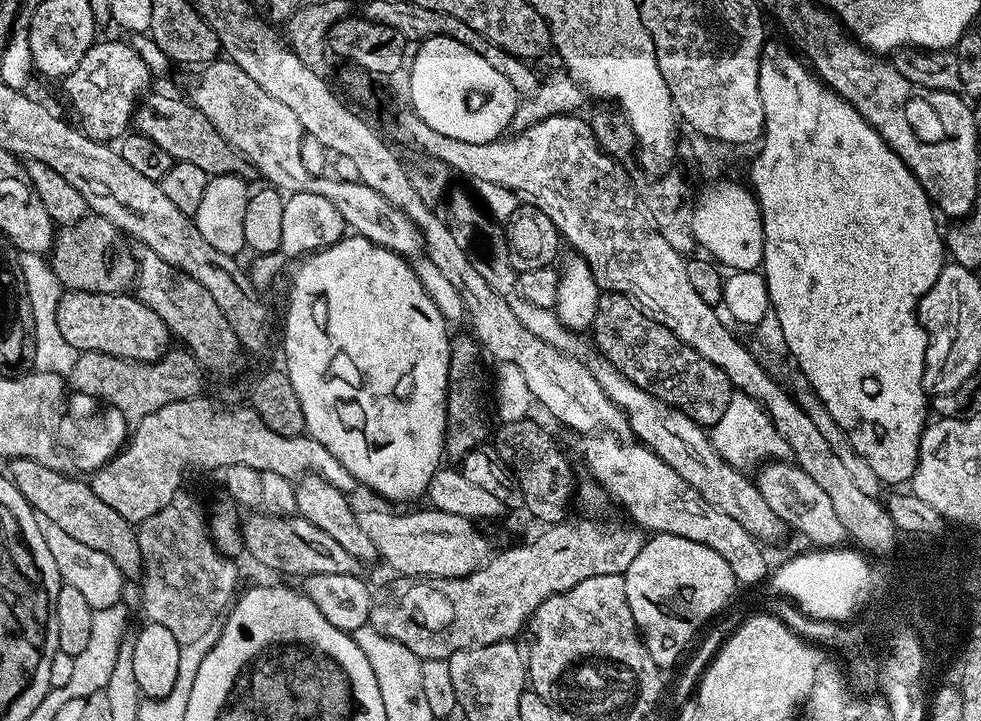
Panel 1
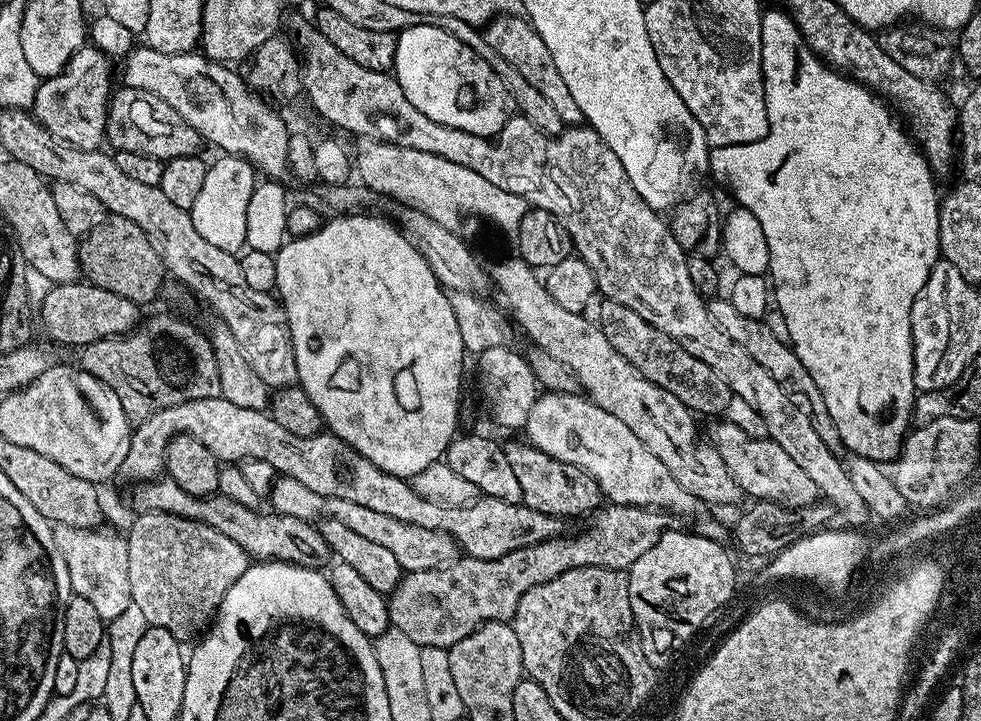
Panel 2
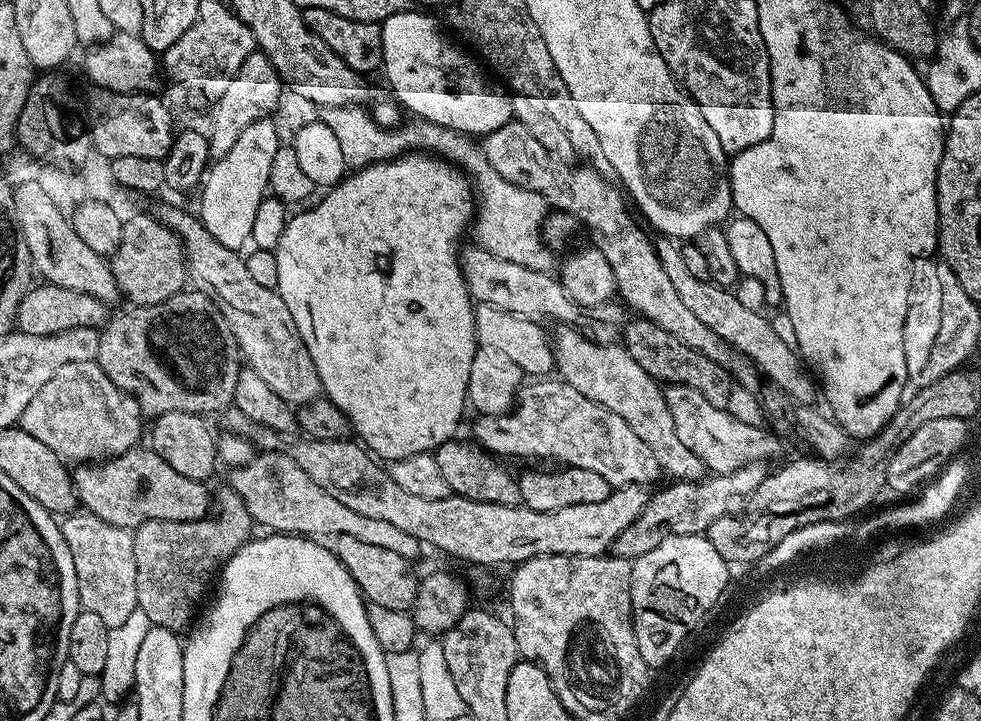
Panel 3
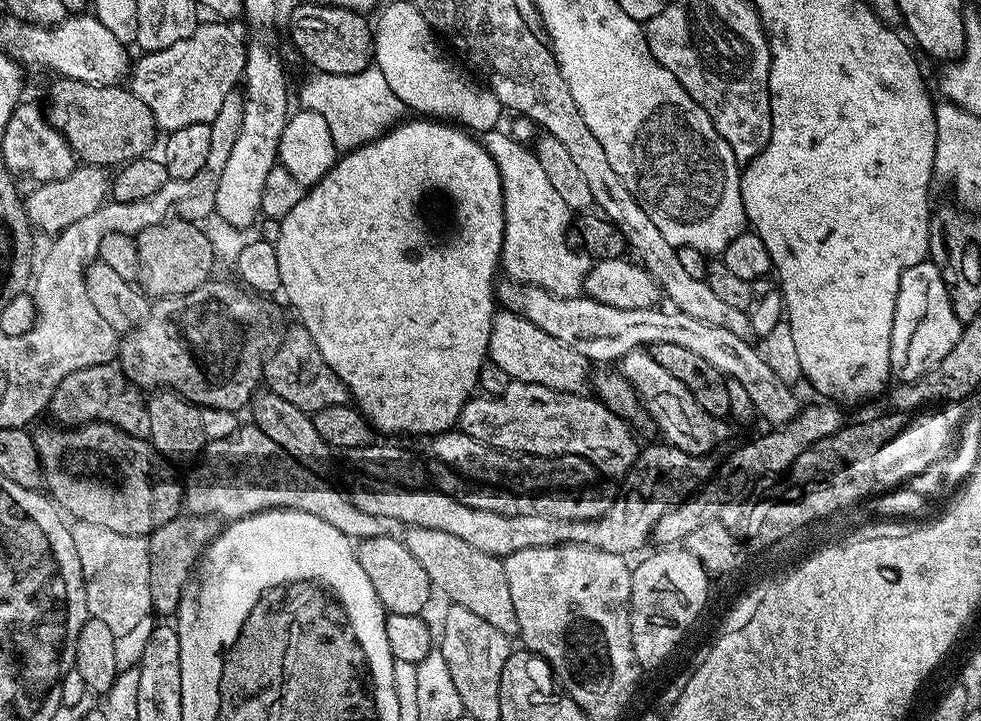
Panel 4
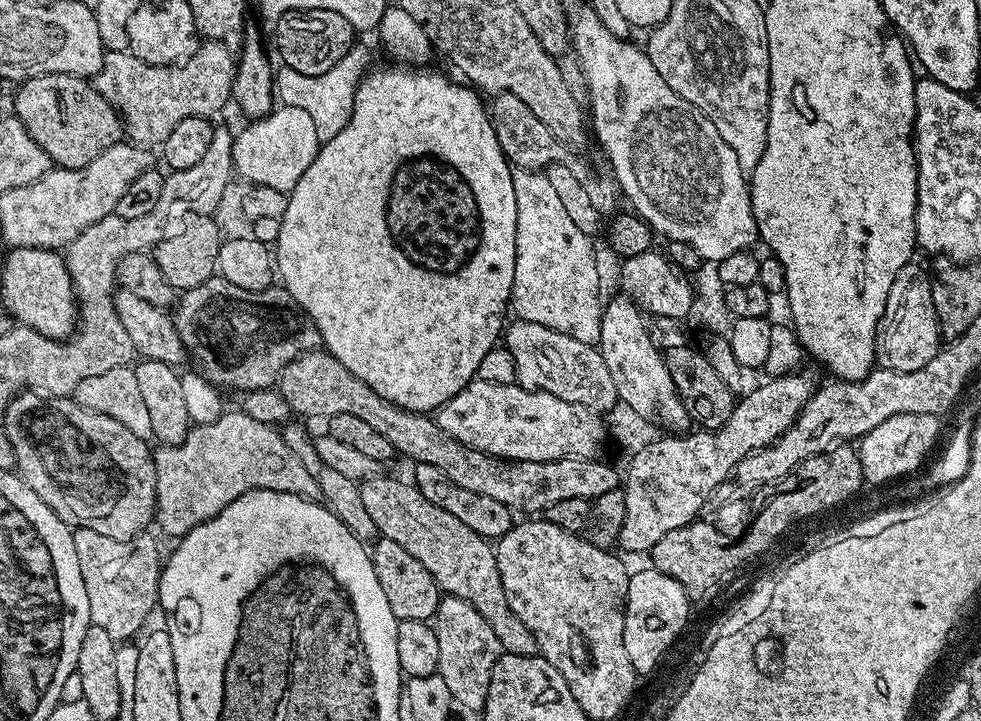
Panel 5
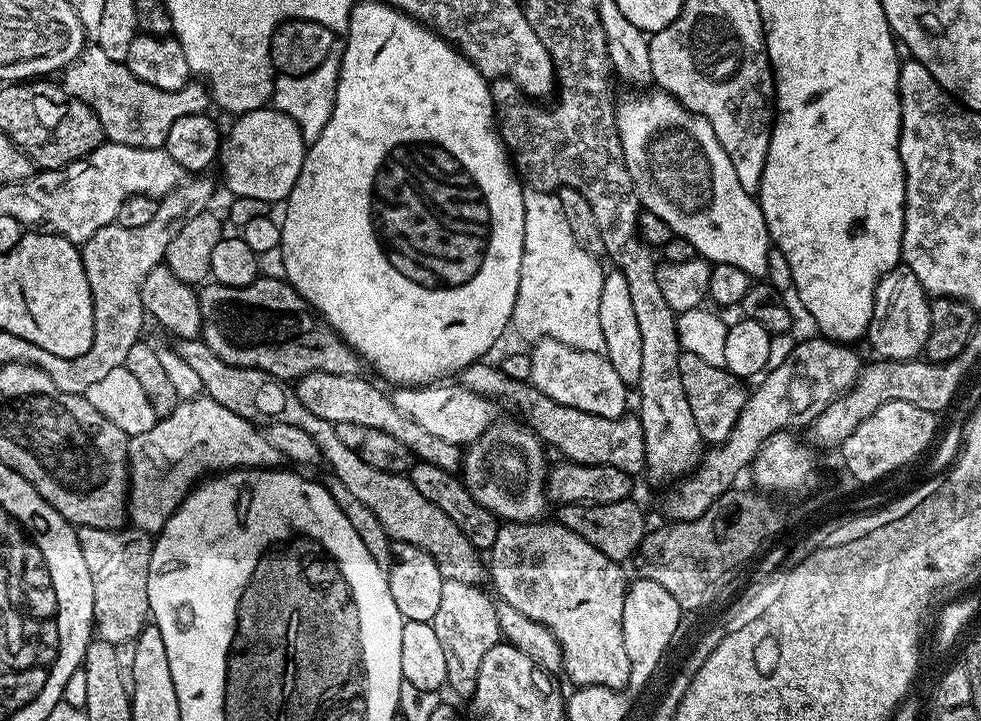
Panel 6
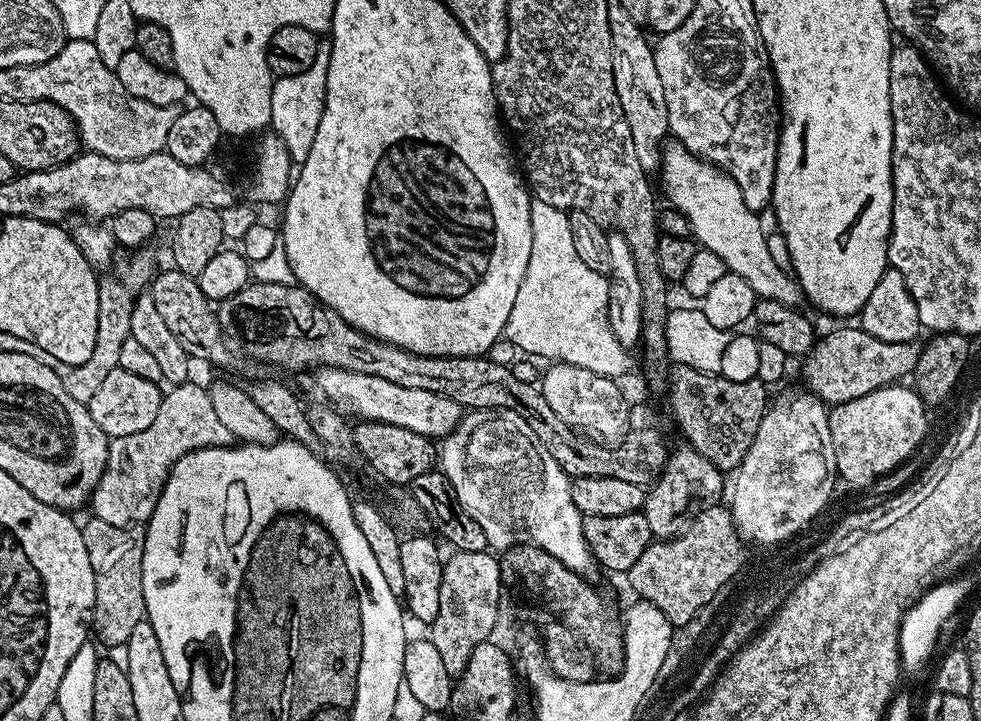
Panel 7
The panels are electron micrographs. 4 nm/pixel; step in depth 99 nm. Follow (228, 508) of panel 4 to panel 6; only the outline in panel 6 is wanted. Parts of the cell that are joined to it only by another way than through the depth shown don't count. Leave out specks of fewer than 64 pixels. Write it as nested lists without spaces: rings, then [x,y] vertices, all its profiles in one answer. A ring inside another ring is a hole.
[[[206,395],[180,400],[169,416],[157,419],[146,434],[128,441],[128,515],[138,532],[158,534],[178,510],[189,492],[209,474],[231,472],[238,468],[272,470],[282,457],[270,446],[267,435],[251,420],[243,420],[234,410],[218,406]]]

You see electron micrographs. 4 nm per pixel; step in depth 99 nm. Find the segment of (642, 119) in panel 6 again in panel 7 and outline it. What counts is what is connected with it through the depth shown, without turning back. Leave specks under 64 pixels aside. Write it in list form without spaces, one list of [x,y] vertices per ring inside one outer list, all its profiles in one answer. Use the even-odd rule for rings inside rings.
[[[675,138],[663,145],[659,176],[660,184],[668,195],[667,203],[676,211],[686,214],[686,222],[690,222],[697,245],[714,250],[714,254],[722,258],[725,269],[738,274],[738,278],[746,278],[750,290],[754,290],[759,299],[782,302],[791,308],[801,303],[802,293],[795,275],[774,262],[767,245],[768,232],[760,225],[761,217],[746,206],[746,198],[742,198],[742,190],[734,178],[727,176],[709,160],[701,160],[686,150],[686,146]]]

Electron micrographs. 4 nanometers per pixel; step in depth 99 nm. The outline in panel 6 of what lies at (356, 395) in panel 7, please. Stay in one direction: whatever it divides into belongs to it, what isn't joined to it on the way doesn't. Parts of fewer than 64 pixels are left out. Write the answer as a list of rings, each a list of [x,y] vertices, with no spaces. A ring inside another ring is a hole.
[[[437,382],[427,386],[400,386],[391,393],[391,398],[394,406],[402,410],[402,414],[406,414],[408,418],[414,418],[414,422],[418,422],[418,426],[425,428],[428,433],[443,438],[445,442],[461,446],[472,444],[497,419],[498,408],[493,401],[466,390],[459,382]]]

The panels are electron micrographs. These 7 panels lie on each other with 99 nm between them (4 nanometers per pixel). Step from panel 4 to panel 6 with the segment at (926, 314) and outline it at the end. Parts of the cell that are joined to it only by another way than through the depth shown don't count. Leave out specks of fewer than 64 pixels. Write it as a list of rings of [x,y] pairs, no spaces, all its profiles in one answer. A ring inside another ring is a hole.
[[[897,266],[880,280],[874,298],[874,310],[866,340],[872,343],[875,355],[881,360],[915,360],[923,353],[930,330],[930,297],[914,270]]]

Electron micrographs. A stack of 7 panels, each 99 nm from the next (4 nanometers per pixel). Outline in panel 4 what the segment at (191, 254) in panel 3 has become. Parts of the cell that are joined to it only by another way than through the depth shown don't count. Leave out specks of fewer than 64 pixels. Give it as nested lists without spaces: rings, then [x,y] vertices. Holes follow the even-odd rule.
[[[302,326],[289,327],[285,331],[282,342],[264,362],[263,383],[267,391],[278,394],[286,402],[298,406],[309,414],[318,410],[326,410],[326,406],[342,406],[349,403],[348,387],[340,381],[338,374],[326,366],[322,354],[318,354],[318,346],[314,346],[314,338]]]

